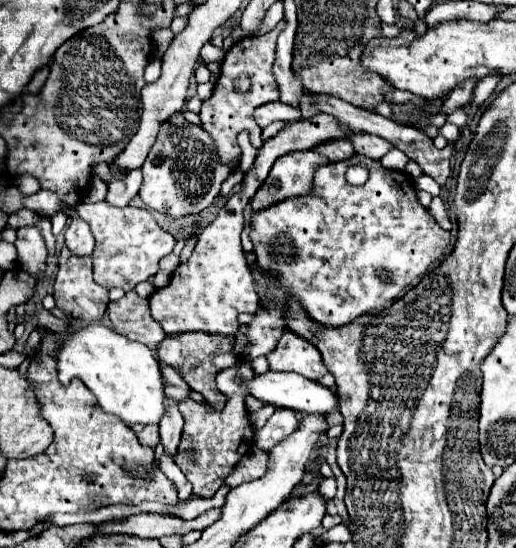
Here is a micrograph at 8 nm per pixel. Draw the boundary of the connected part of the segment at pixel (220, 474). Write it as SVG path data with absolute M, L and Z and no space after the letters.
M246 359L240 360L236 366L228 368L226 372L220 372L220 376L216 378L216 384L228 396L228 404L222 412L208 410L194 400L186 400L184 404L180 404L180 414L184 418L184 432L182 432L182 442L174 462L184 472L184 476L192 482L194 494L200 498L214 496L220 484L232 472L232 468L252 448L254 430L244 406L244 398L248 392L240 384L240 380L250 380L252 376L254 371Z

